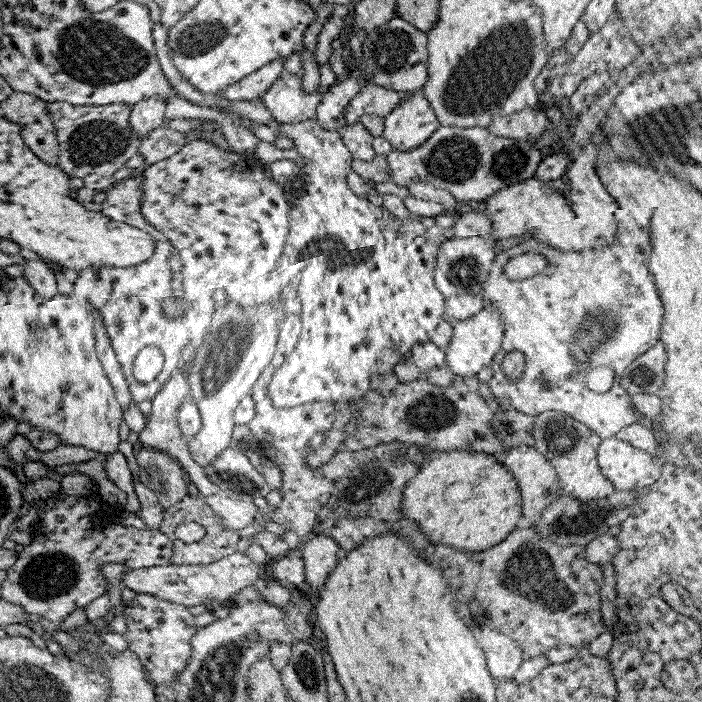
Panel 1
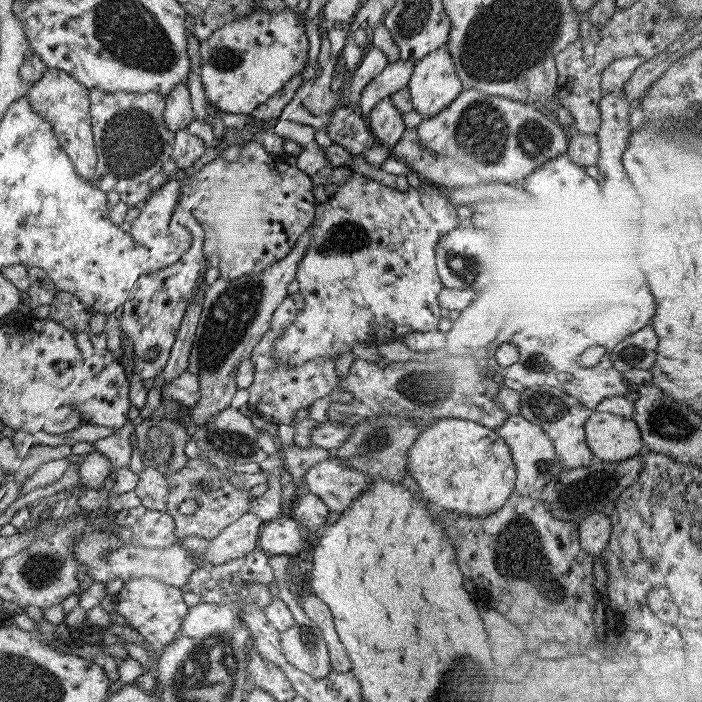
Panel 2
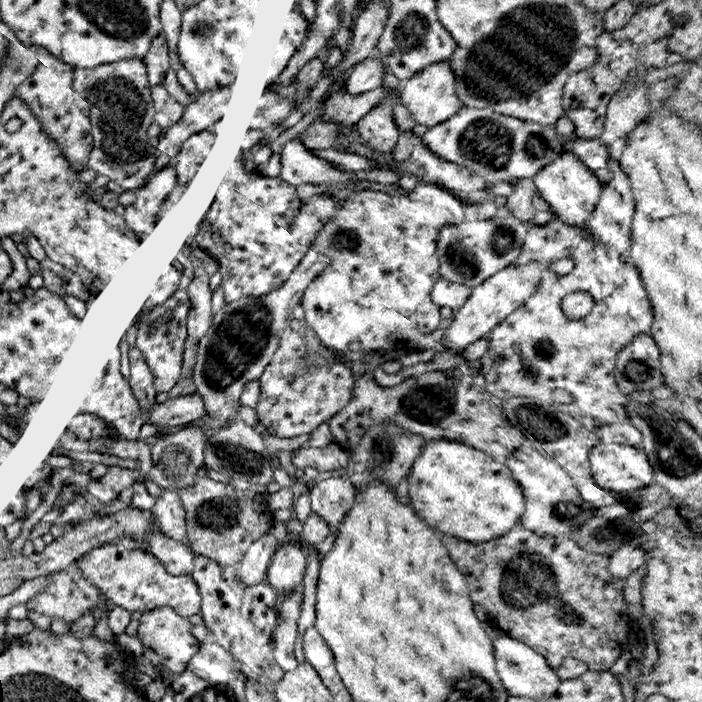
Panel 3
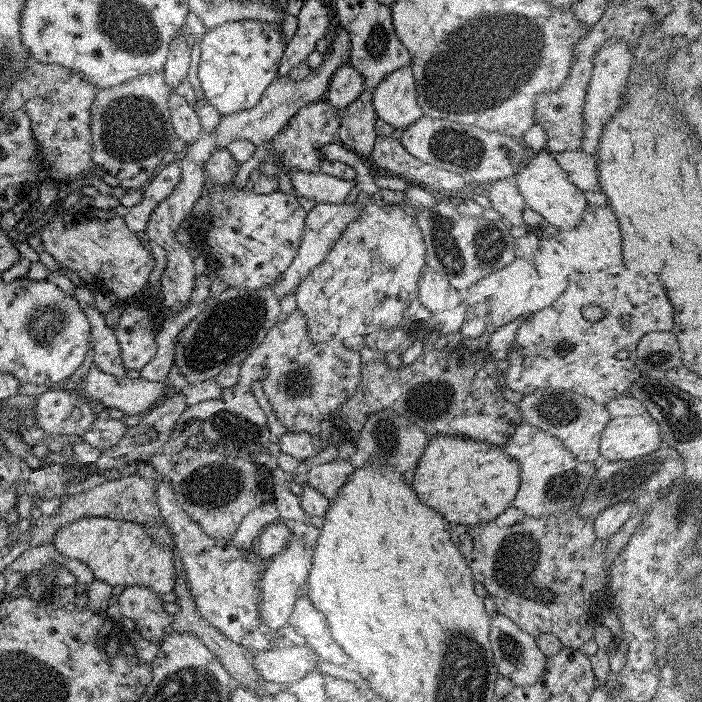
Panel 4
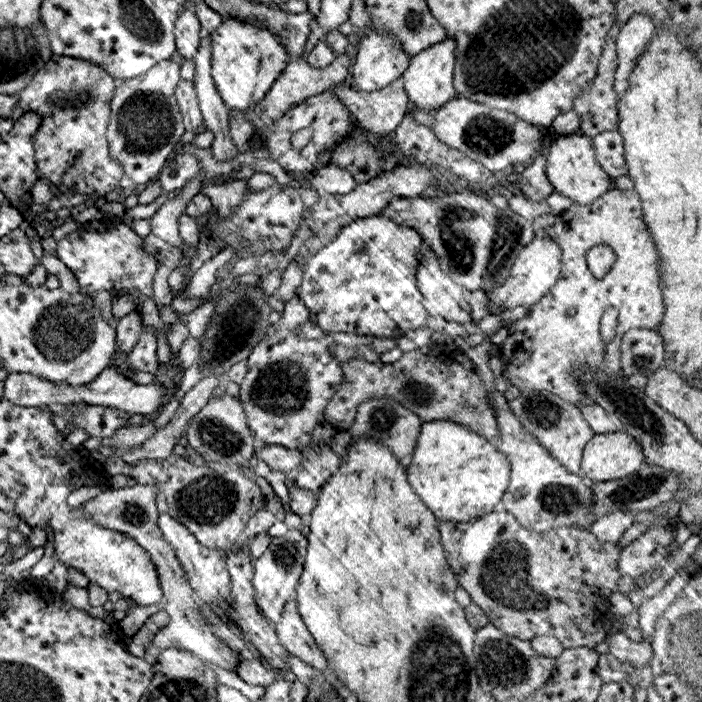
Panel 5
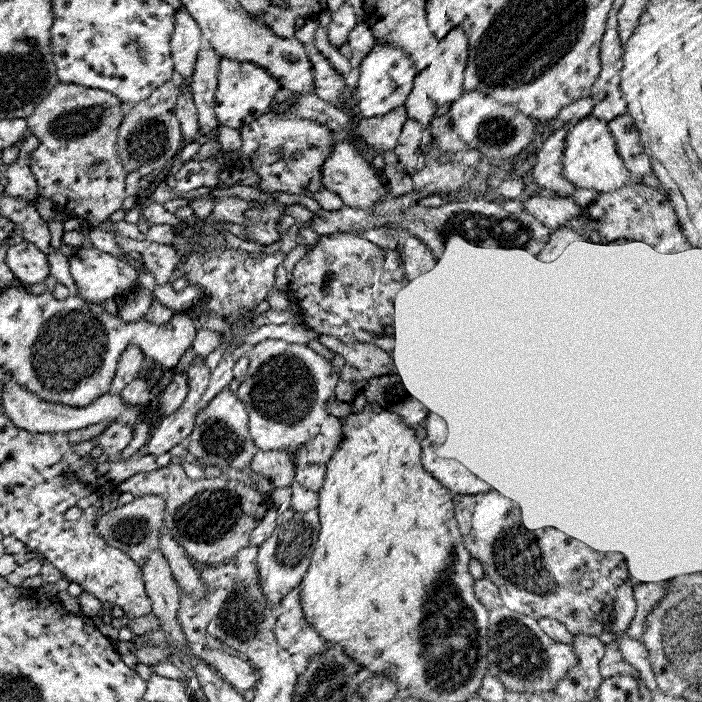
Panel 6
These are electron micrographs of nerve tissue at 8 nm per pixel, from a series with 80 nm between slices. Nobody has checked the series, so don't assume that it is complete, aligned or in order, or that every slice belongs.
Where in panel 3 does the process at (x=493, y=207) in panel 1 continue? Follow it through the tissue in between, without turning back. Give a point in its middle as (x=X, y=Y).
(x=566, y=184)

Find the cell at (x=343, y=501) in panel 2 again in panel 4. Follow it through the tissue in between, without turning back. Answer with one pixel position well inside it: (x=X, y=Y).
(x=326, y=479)

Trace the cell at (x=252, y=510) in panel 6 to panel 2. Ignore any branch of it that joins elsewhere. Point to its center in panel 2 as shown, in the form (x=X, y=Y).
(x=220, y=504)

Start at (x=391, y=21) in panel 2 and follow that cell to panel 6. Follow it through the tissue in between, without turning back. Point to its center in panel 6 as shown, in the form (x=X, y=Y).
(x=397, y=15)

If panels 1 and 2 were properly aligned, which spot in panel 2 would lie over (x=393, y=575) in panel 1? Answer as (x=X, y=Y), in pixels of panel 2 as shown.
(x=393, y=543)

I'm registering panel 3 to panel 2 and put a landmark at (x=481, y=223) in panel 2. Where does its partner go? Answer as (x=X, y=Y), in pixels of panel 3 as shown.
(x=486, y=223)

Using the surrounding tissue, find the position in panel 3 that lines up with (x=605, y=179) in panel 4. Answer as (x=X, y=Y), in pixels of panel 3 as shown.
(x=627, y=158)

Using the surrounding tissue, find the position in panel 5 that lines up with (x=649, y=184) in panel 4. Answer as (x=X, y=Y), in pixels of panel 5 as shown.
(x=667, y=161)

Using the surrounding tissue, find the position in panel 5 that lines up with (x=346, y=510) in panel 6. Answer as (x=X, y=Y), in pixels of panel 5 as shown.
(x=336, y=528)

